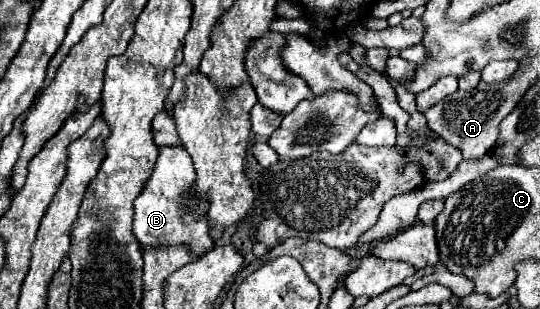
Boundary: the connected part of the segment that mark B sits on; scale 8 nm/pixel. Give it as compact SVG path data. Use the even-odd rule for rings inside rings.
M161 147L157 165L145 183L141 195L135 199L135 215L133 215L133 233L141 245L145 247L175 247L175 245L187 245L191 253L197 257L203 257L207 251L211 251L213 241L207 235L207 221L199 219L191 225L181 223L183 213L183 197L189 193L191 183L195 179L195 169L191 165L191 157L187 157L187 151L183 147Z

